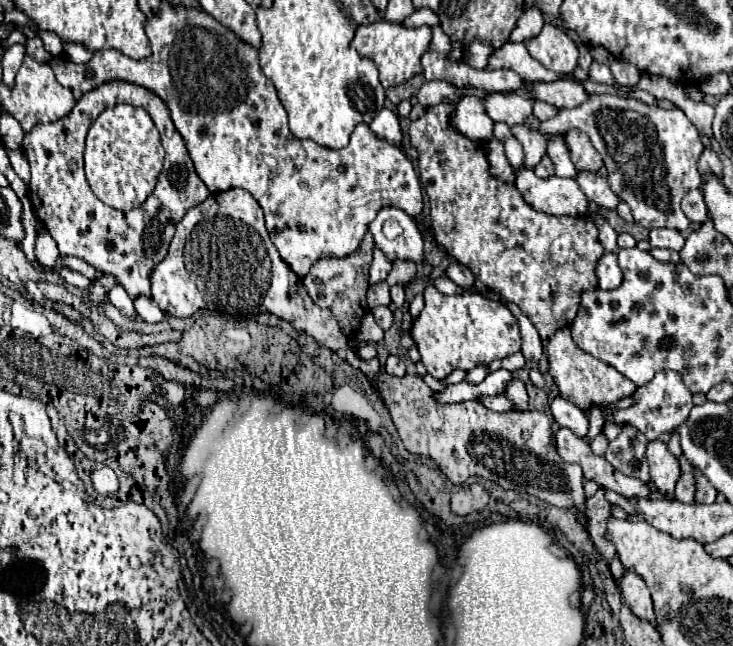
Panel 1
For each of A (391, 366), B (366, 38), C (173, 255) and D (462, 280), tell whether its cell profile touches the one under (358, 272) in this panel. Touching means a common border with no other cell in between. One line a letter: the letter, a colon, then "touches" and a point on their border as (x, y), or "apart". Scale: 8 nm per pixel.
A: apart
B: apart
C: touches (323, 307)
D: apart

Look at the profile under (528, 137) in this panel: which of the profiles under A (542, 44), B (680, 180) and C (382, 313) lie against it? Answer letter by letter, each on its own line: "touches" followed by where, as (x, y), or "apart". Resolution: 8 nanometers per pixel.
A: apart
B: touches (542, 134)
C: apart

